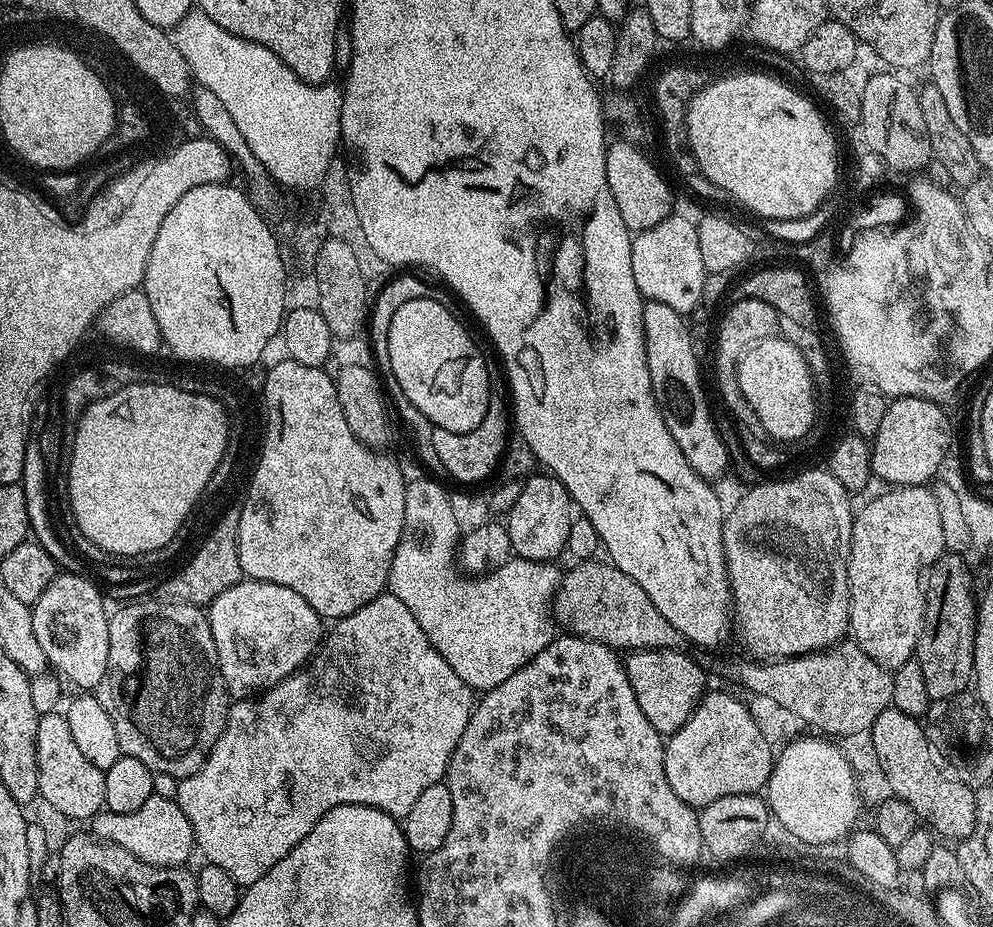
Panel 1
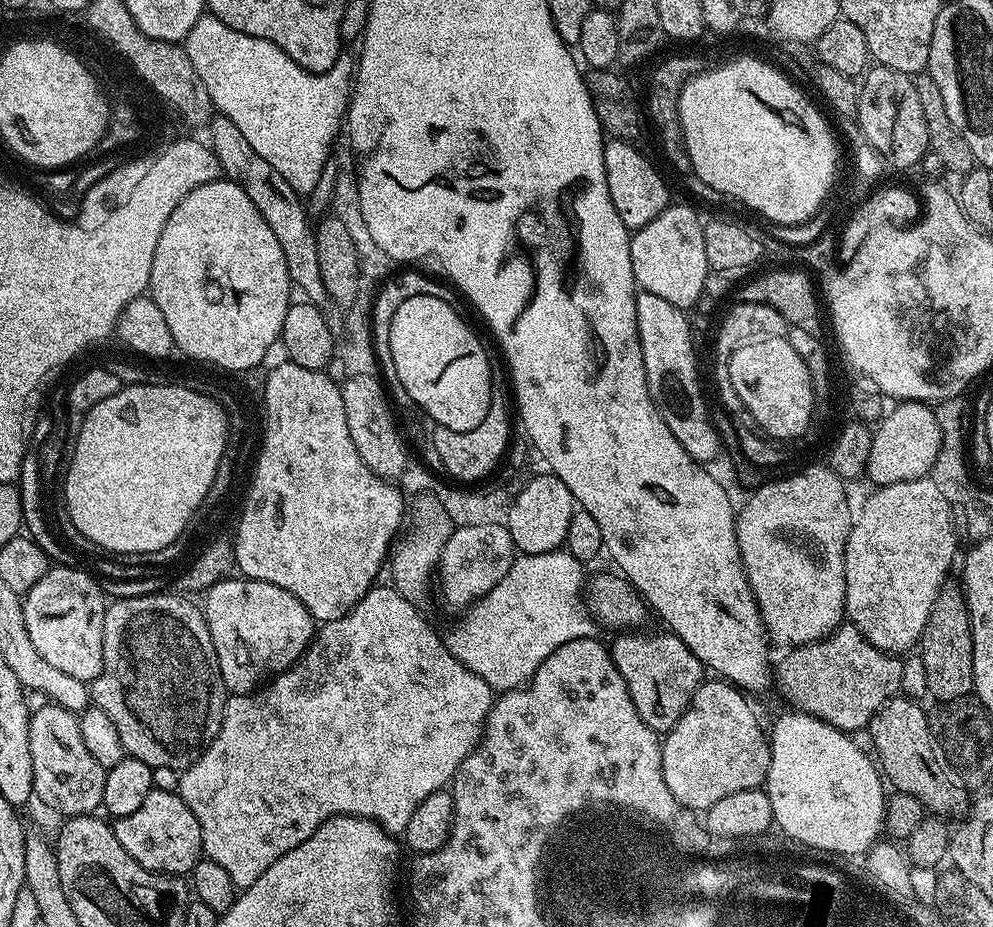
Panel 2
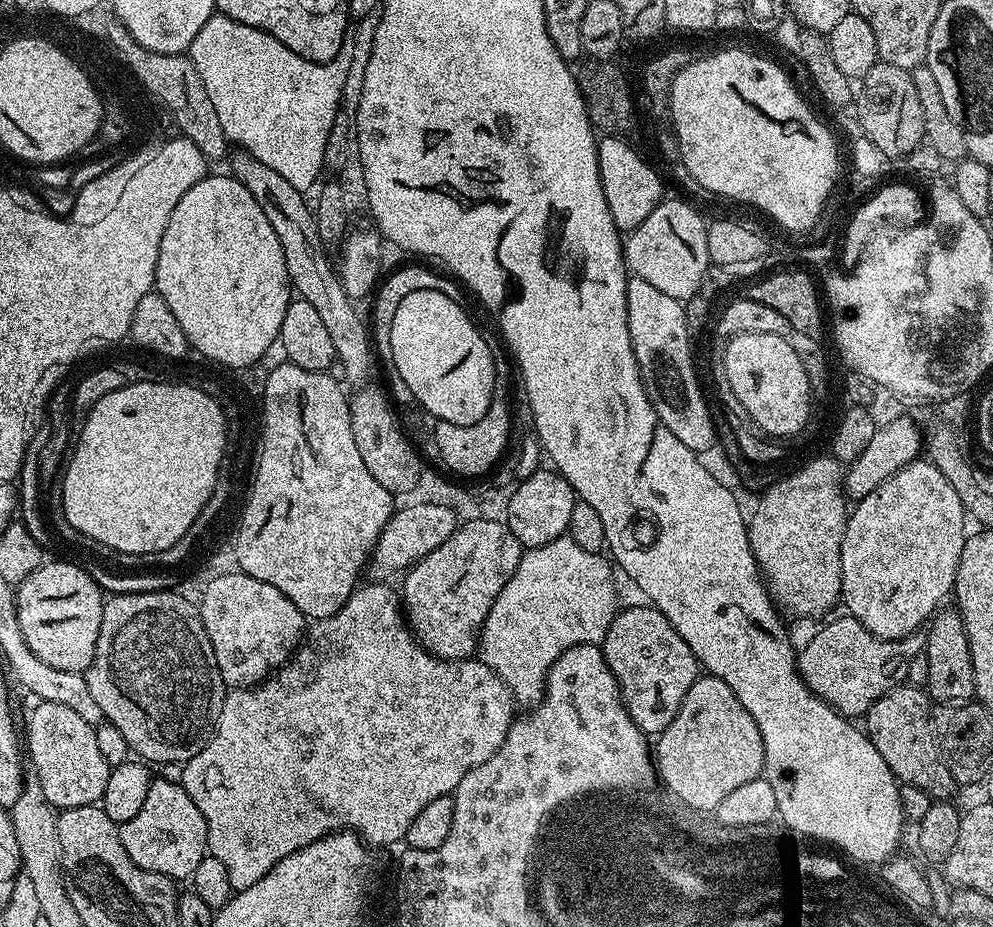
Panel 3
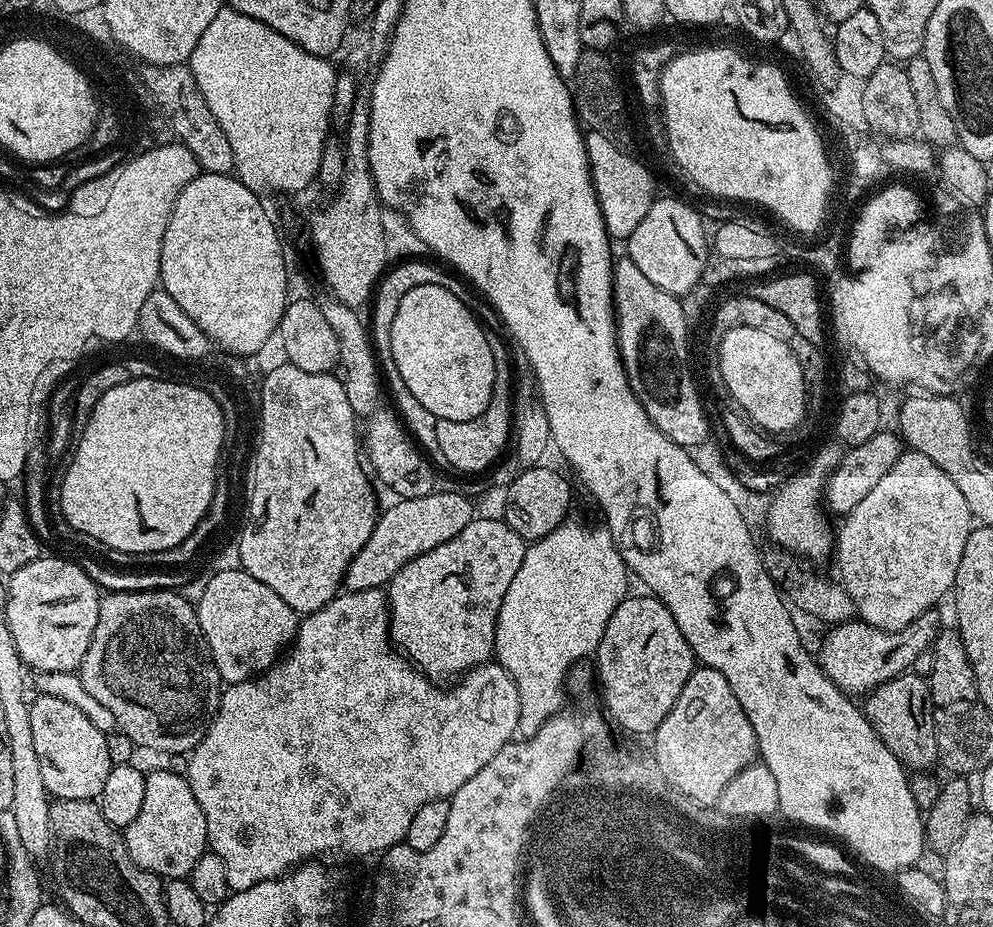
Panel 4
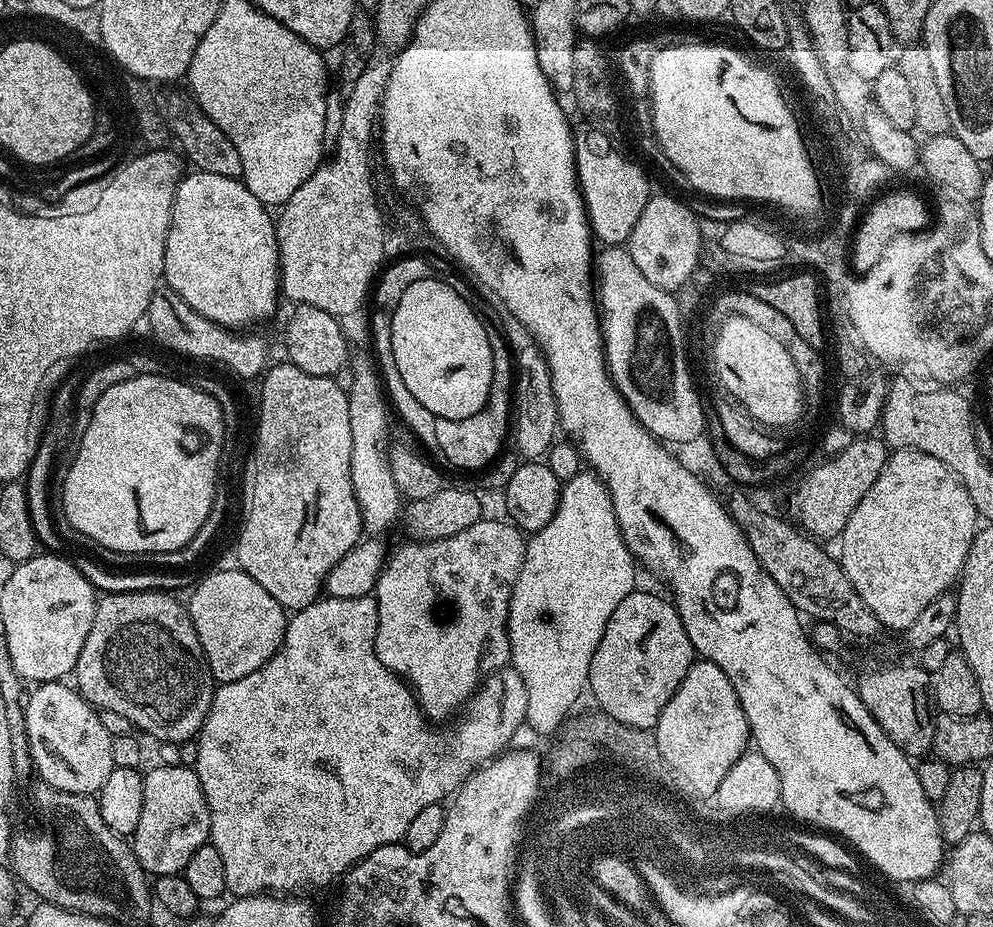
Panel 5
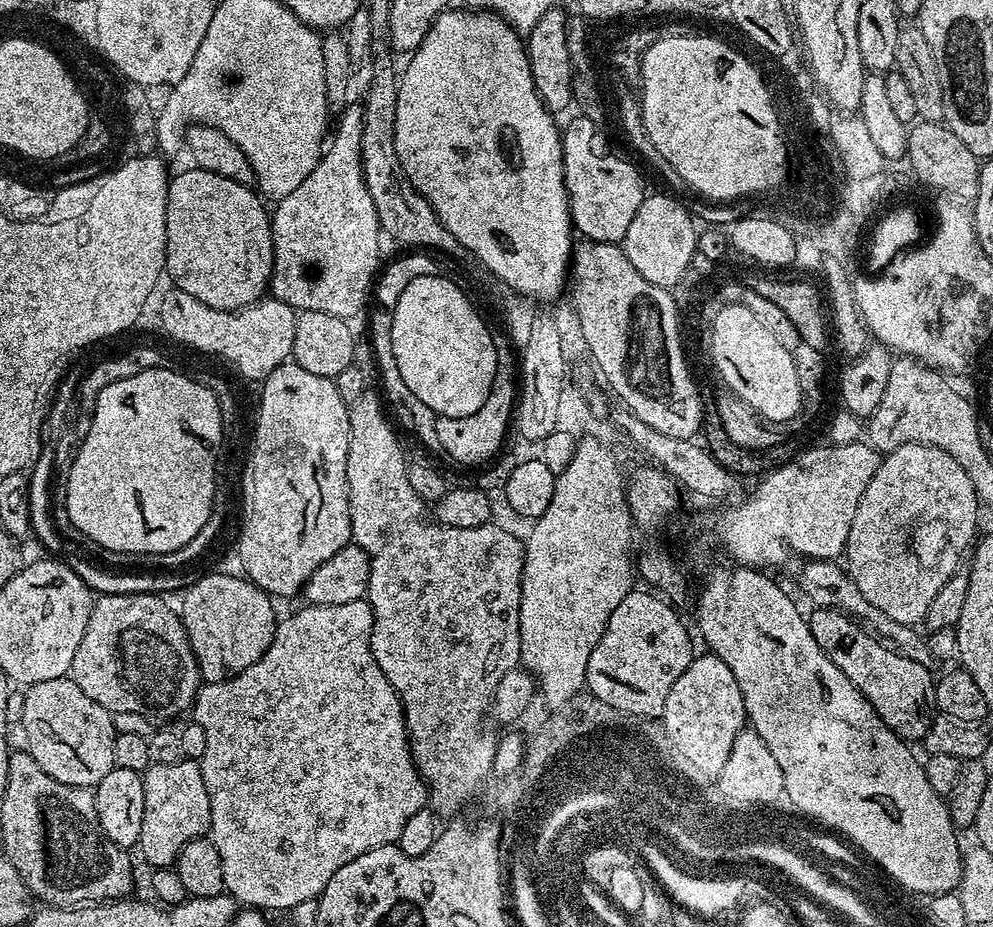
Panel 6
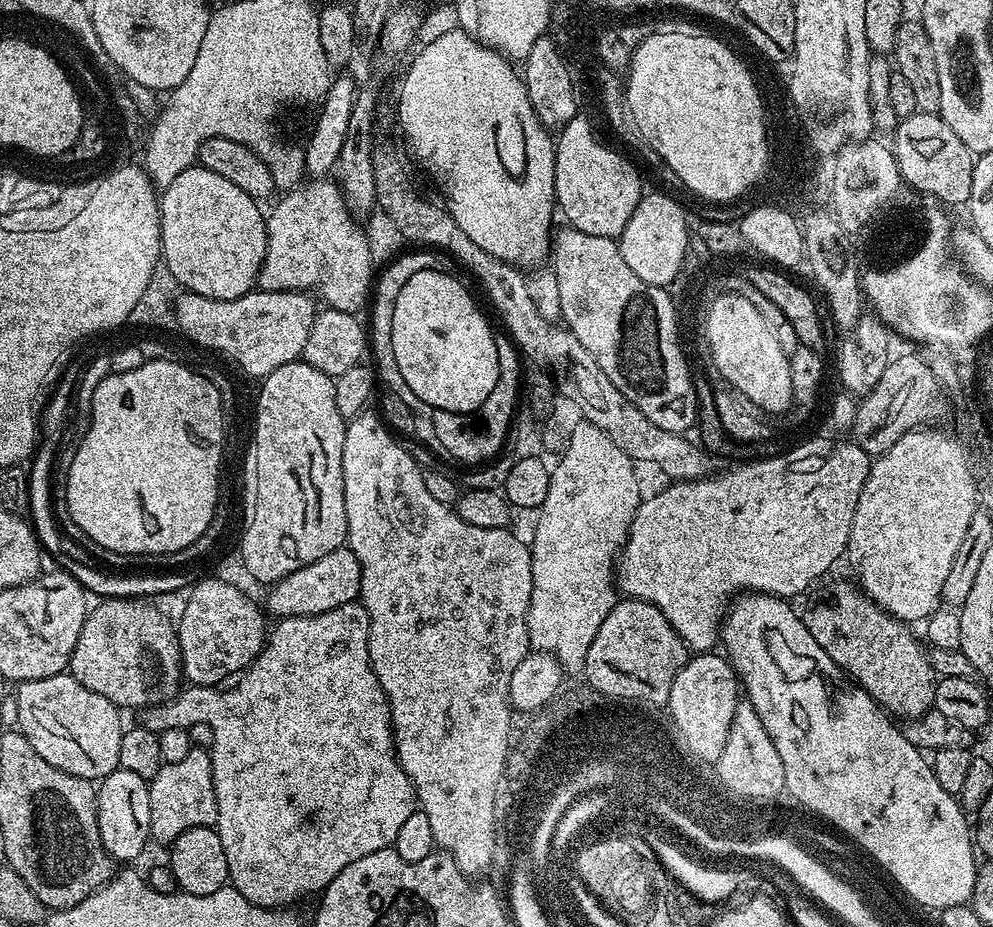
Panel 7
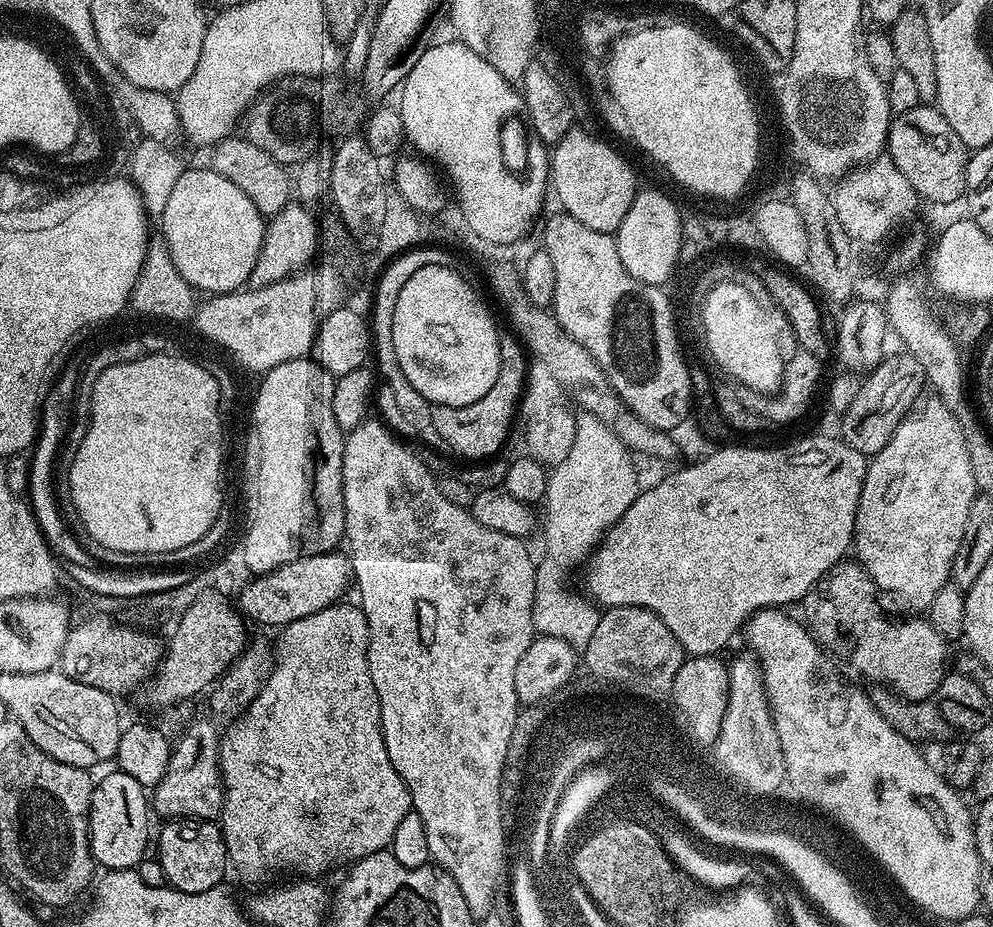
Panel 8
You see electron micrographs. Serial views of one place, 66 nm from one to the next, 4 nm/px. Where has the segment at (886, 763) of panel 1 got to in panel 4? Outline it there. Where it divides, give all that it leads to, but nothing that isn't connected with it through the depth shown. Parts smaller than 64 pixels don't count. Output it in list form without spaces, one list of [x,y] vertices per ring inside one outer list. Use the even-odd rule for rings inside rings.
[[[909,670],[867,693],[865,700],[868,701],[862,704],[864,717],[870,726],[874,726],[878,738],[886,742],[886,750],[890,750],[890,754],[894,754],[894,758],[898,758],[905,769],[928,770],[933,767],[932,763],[935,765],[939,761],[936,737],[938,716],[925,677]]]

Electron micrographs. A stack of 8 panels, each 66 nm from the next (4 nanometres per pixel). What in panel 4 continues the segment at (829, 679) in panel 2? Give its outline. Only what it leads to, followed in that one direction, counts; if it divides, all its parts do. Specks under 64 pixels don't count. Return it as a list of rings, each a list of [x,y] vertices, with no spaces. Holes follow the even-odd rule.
[[[936,608],[926,610],[926,614],[918,614],[918,618],[910,622],[910,626],[897,632],[883,632],[859,618],[831,625],[820,644],[820,652],[818,651],[820,669],[830,678],[830,682],[834,682],[834,686],[838,686],[843,692],[873,692],[895,676],[904,675],[911,669],[914,658],[929,651],[936,643],[942,631],[938,613]]]

